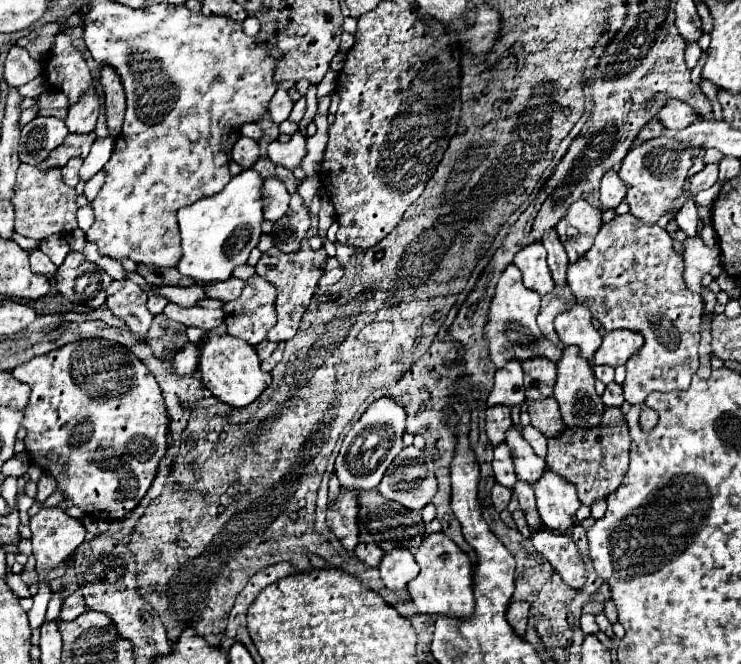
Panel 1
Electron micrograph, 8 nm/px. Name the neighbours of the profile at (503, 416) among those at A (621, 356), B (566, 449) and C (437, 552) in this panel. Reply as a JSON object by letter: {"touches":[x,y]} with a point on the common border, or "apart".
{"A":"apart","B":"apart","C":"apart"}

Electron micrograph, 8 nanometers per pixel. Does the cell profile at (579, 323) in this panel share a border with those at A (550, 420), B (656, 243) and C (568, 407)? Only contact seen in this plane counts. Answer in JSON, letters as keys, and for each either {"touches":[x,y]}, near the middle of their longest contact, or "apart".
{"A":"apart","B":{"touches":[587,305]},"C":{"touches":[579,351]}}

